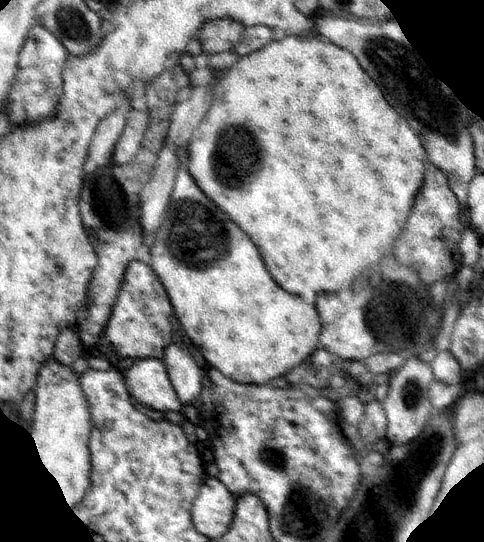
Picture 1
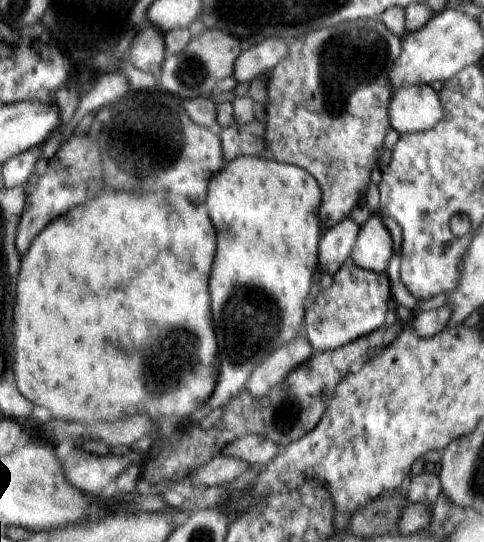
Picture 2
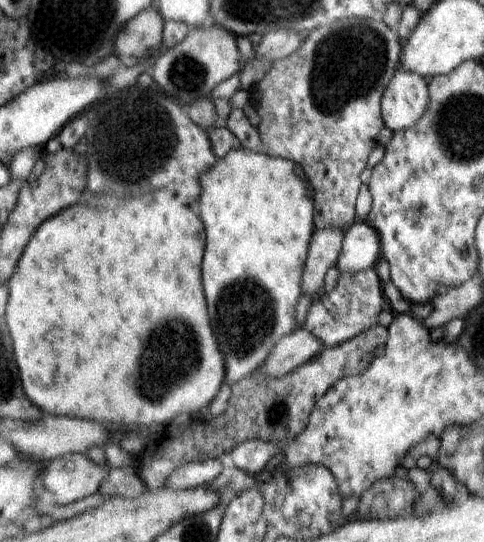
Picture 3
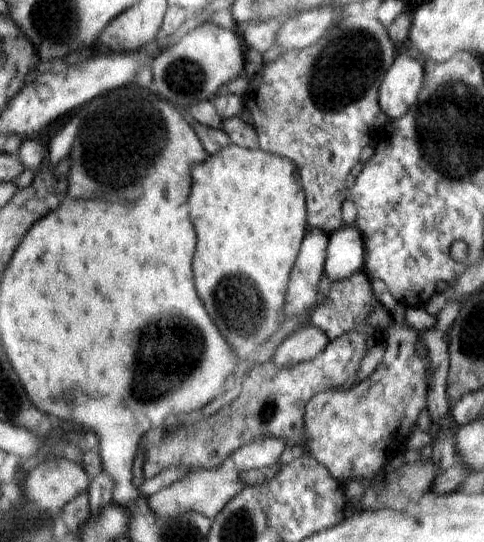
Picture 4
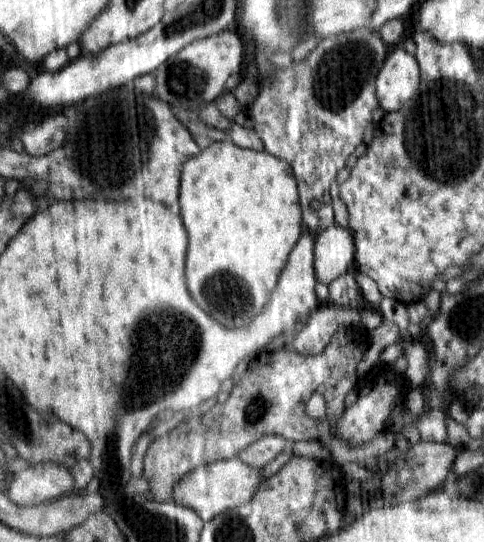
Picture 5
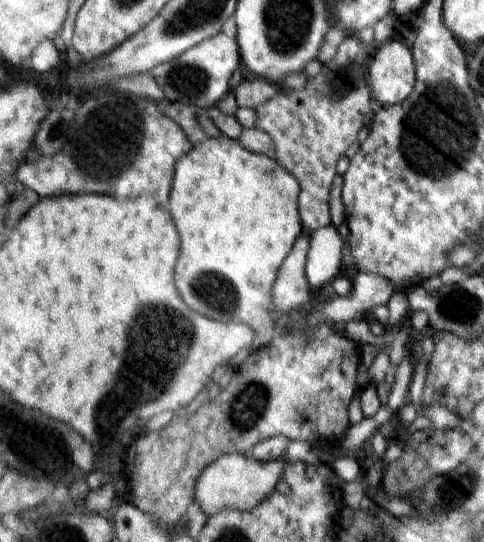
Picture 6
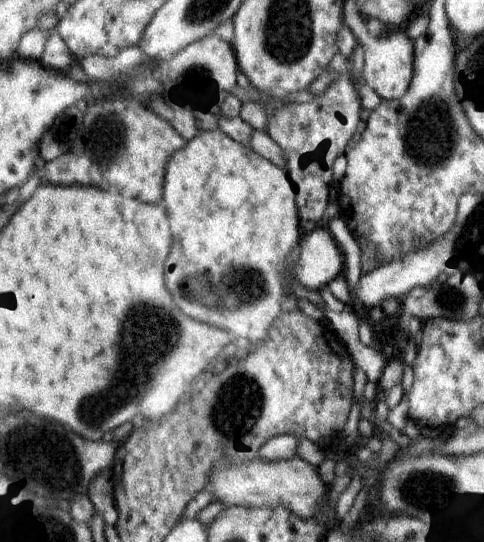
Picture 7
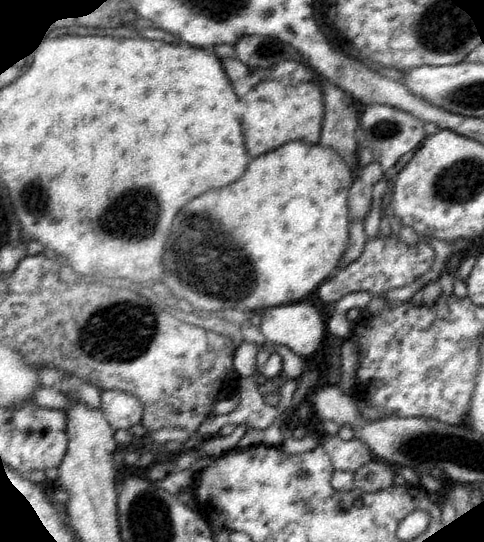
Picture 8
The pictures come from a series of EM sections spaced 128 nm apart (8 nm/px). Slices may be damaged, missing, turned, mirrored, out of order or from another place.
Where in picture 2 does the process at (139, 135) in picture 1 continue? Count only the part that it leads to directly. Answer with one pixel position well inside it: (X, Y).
(255, 449)

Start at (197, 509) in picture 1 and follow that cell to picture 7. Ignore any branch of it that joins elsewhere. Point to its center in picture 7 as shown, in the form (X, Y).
(389, 61)

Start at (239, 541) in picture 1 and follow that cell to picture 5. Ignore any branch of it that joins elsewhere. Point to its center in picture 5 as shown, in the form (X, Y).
(476, 10)

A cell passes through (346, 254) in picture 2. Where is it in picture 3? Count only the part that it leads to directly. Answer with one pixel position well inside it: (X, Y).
(324, 249)

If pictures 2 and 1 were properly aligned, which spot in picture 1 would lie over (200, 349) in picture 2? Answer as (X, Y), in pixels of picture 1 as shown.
(221, 185)

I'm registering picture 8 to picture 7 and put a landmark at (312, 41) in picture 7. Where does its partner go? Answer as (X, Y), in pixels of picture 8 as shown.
(473, 203)

